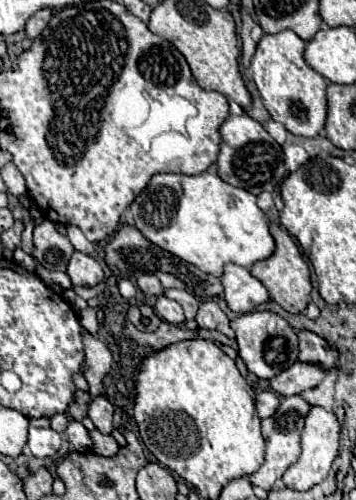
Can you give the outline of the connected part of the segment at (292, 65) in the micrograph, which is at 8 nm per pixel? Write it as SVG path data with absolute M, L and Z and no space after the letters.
M289 29L275 35L263 35L251 59L251 73L271 119L283 123L285 129L293 135L317 137L327 119L327 83L305 63L303 53L305 41Z

